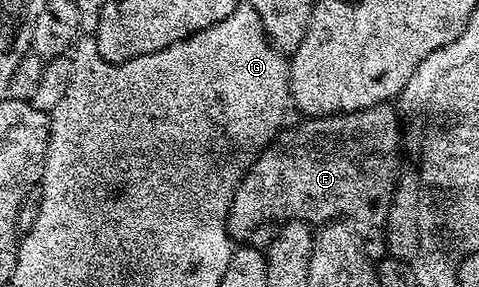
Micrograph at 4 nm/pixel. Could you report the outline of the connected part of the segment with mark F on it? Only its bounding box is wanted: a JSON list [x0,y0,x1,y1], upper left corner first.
[226,104,404,264]

